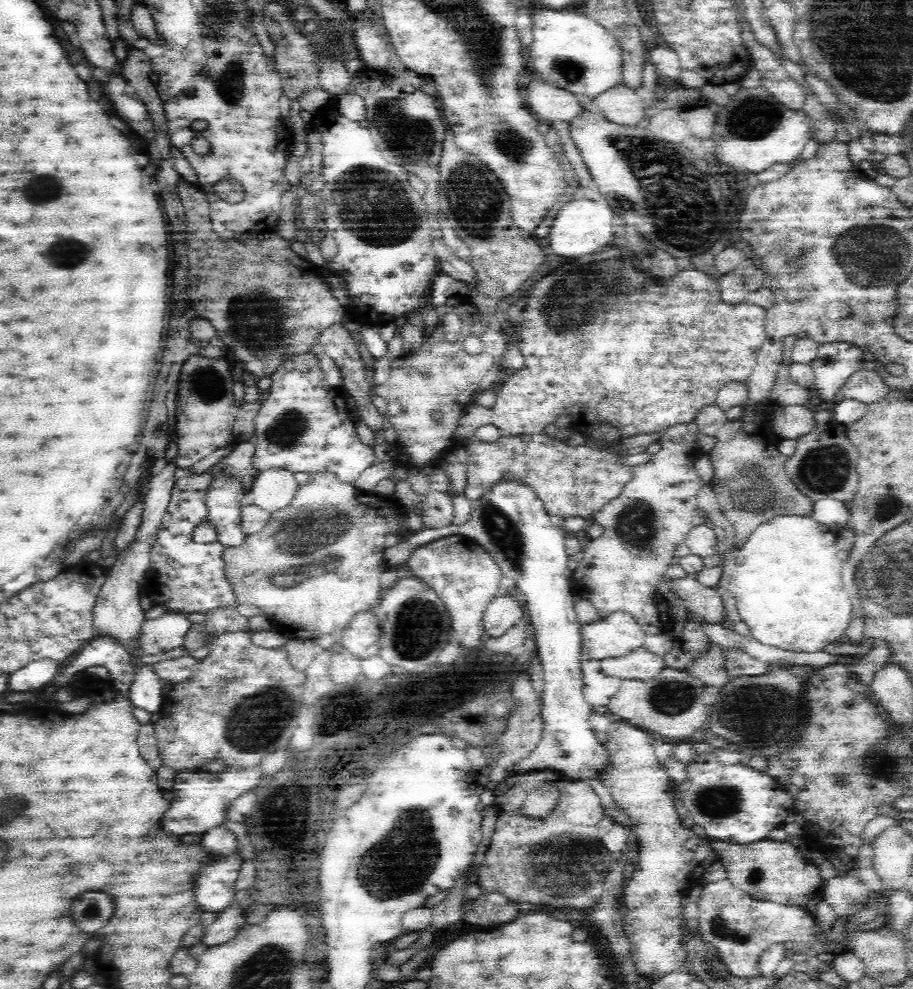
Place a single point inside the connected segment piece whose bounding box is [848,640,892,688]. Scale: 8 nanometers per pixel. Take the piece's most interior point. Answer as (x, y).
(864, 670)

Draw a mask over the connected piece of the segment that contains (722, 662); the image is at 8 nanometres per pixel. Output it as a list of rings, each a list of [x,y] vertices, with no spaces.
[[[712,644],[708,654],[692,664],[690,670],[686,670],[692,678],[700,680],[704,686],[724,688],[730,682],[728,666],[726,666],[726,652],[724,648]]]

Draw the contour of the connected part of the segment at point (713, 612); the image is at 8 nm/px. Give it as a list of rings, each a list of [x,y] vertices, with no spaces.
[[[692,576],[680,578],[680,580],[668,578],[668,586],[684,602],[686,610],[700,618],[700,622],[706,622],[712,626],[718,626],[724,622],[724,616],[726,616],[724,604],[714,588],[700,584]]]

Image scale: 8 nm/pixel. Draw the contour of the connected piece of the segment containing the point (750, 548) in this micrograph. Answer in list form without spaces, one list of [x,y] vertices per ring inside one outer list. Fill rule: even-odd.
[[[776,516],[756,528],[744,548],[734,550],[736,564],[730,576],[730,594],[736,600],[738,614],[750,626],[750,636],[766,646],[790,652],[820,652],[846,634],[852,618],[852,598],[842,588],[842,570],[848,554],[838,550],[838,532],[816,522],[812,516]],[[812,572],[820,578],[812,578]]]

